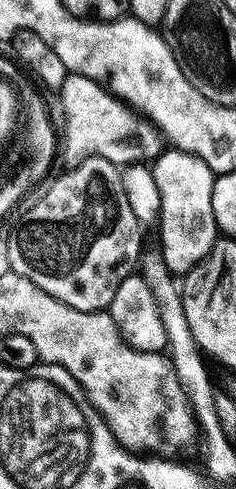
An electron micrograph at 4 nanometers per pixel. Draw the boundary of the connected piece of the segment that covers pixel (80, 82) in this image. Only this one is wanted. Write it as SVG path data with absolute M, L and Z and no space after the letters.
M69 73L58 94L64 106L62 159L64 155L68 165L94 157L109 159L120 165L155 161L165 150L166 143L160 130L96 80Z

